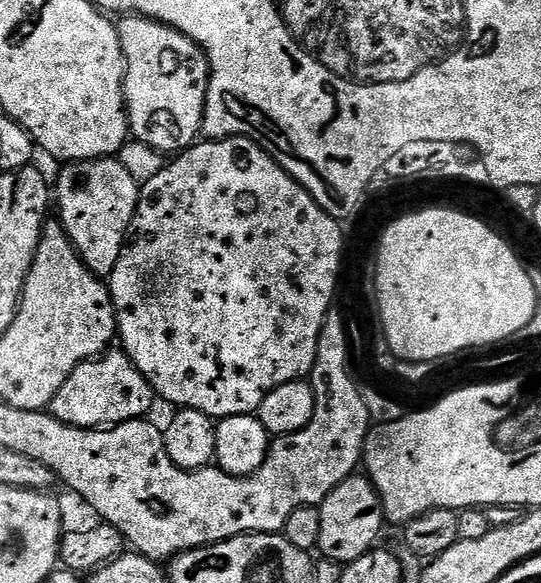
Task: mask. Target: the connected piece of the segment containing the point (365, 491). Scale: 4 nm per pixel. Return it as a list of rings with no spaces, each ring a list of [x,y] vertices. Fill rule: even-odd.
[[[355,473],[344,480],[320,505],[320,541],[317,550],[321,558],[340,564],[351,563],[375,550],[378,534],[382,531],[384,516],[382,499],[365,474]]]

